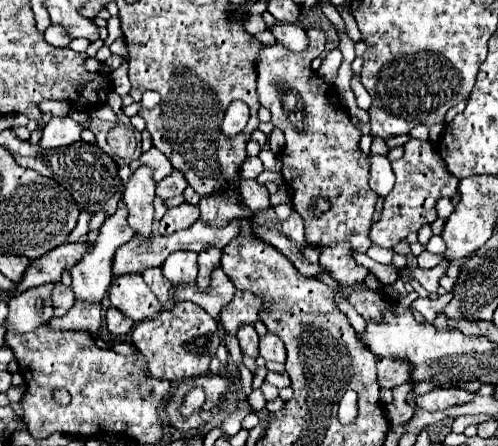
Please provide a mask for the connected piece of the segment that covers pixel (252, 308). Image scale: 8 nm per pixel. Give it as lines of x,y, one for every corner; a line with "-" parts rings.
236,292
236,296
232,298
230,304
226,304
220,312
220,322
226,334
236,336
240,326
250,324
254,326
260,318
260,310
262,310
264,300
252,292

